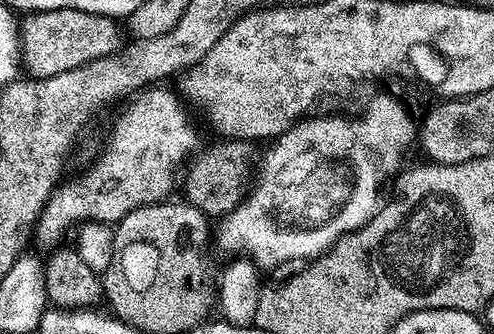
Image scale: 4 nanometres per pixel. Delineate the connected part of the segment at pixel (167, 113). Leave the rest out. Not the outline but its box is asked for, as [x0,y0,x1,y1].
[35,84,197,247]

